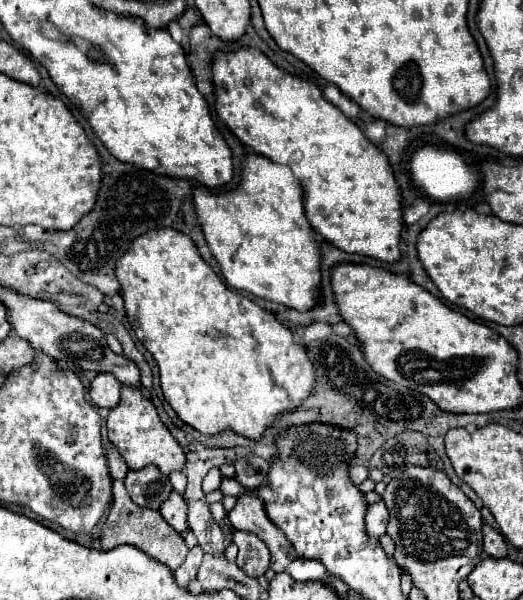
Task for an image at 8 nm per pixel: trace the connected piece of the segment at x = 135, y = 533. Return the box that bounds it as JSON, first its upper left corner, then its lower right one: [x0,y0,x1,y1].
[102,480,188,570]

